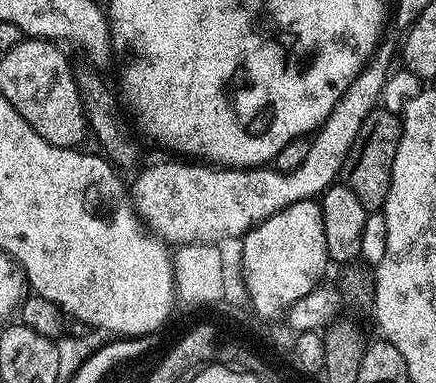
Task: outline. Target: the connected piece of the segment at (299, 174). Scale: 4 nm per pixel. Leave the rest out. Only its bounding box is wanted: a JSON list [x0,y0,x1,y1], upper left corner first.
[129,49,391,245]

